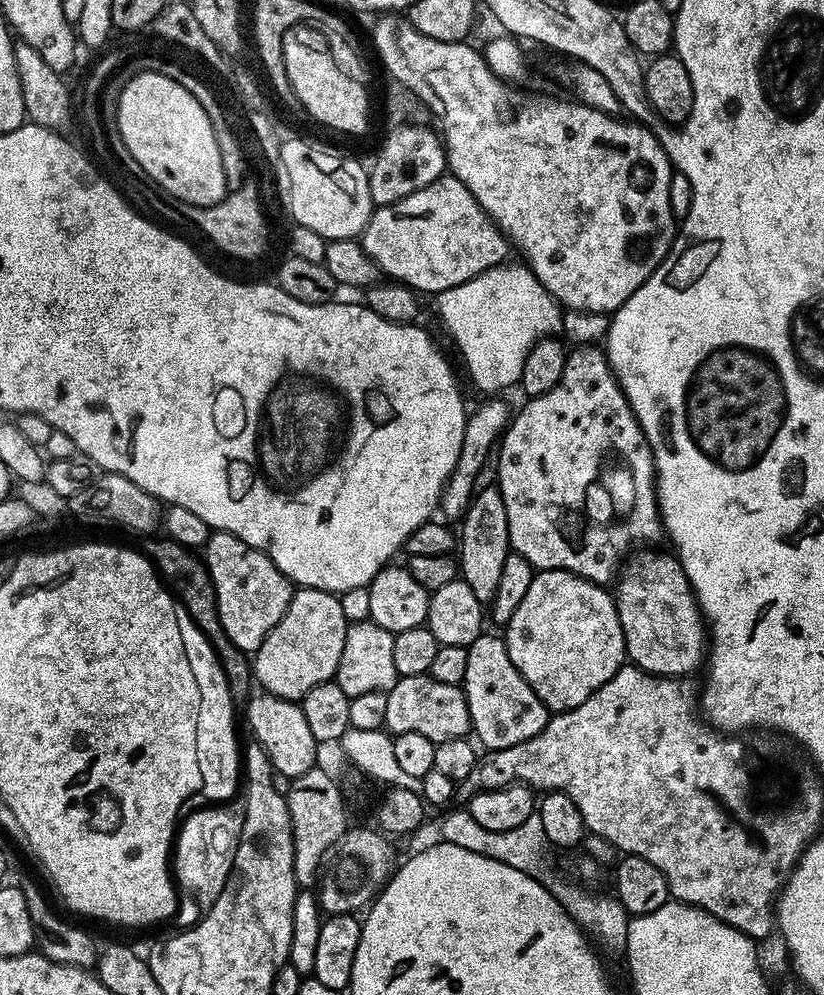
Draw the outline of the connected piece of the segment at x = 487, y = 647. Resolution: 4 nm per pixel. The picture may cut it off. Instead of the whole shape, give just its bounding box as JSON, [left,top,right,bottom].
[462,634,550,750]

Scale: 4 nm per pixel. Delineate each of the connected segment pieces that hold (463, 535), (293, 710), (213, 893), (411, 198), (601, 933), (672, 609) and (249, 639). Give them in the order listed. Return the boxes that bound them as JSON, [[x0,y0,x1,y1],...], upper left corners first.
[[458,487,511,604],[246,691,318,778],[174,798,246,910],[359,176,510,294],[439,810,629,954],[614,550,710,678],[202,531,294,653]]

